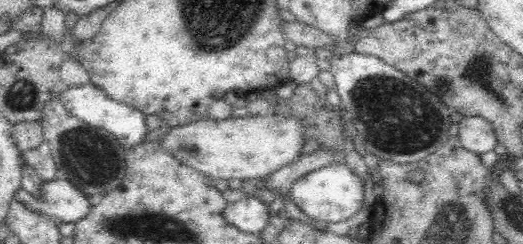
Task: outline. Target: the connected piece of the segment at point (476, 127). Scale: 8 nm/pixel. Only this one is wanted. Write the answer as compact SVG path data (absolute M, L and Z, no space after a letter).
M480 116L463 117L458 128L459 142L469 152L481 156L495 149L498 138L488 120Z

